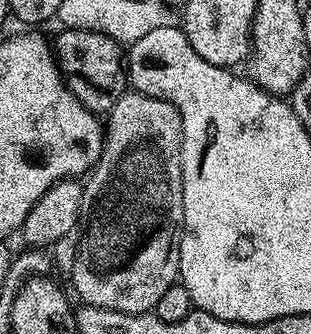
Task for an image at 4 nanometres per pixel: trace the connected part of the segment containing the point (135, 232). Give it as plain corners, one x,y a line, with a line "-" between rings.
132,90
127,94
118,98
118,102
112,107
111,112
106,116
106,127
104,128
104,149
100,151
100,157
96,160
91,172
87,173
86,179
83,181
84,193
82,194
82,210
80,211
80,224
78,237
80,241
76,244
76,261
72,264
72,284
76,287
76,292
81,296
84,304
97,304
99,308
113,308
119,312
129,312
130,314
138,314
139,312
151,313
155,309
158,298
162,298
162,293
170,290
170,286
177,283
180,274
180,237
184,227
184,199
182,198
182,166
180,165
180,135
182,134
182,118
180,111
166,100
158,100
150,96
142,96
139,92

